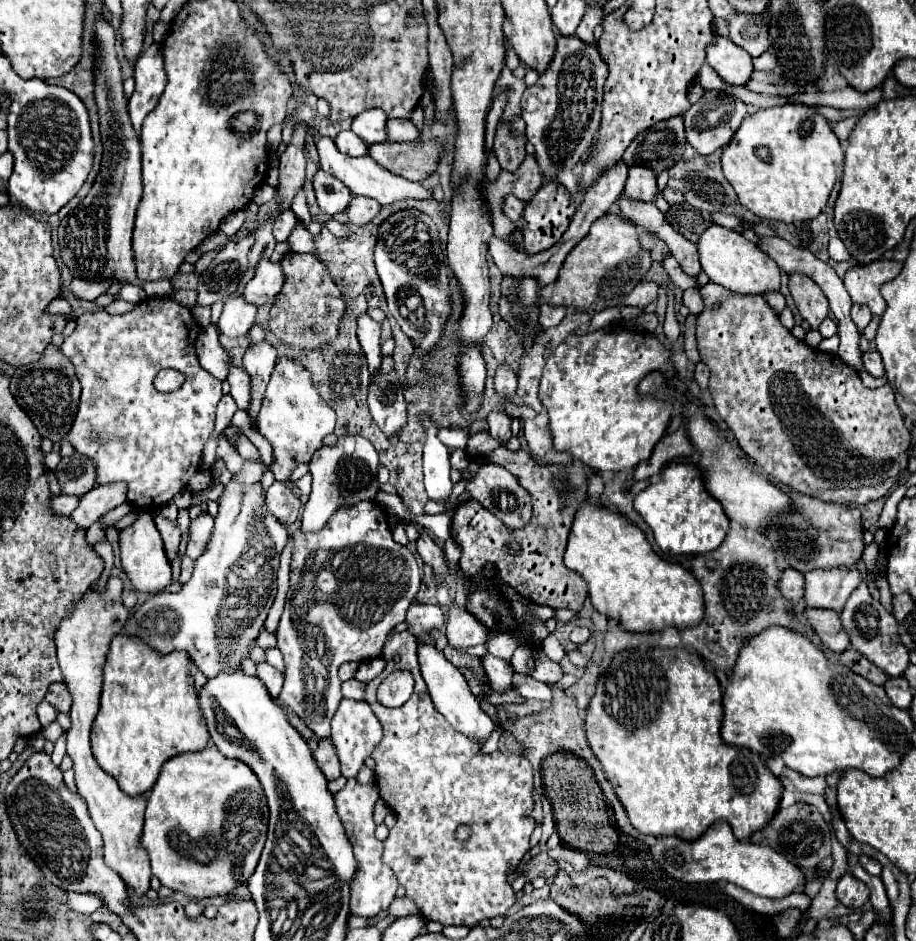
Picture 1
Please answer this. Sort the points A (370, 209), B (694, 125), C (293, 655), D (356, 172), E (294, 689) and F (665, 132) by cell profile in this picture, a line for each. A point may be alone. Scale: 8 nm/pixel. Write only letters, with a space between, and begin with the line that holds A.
A
B
C E
D
F

